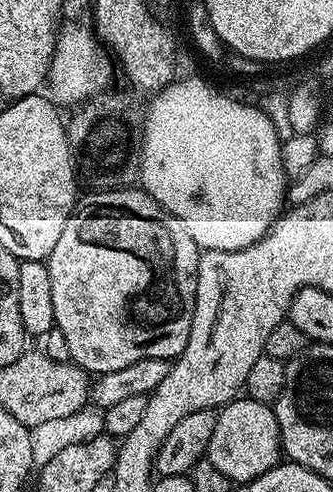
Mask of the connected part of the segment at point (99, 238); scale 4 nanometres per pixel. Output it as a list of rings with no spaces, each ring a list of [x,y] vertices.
[[[122,188],[120,190],[98,190],[78,201],[74,211],[69,215],[67,228],[55,243],[55,252],[47,260],[51,272],[51,305],[55,308],[55,329],[63,332],[63,340],[67,340],[67,352],[75,366],[93,376],[119,372],[119,368],[127,368],[127,364],[135,364],[135,360],[144,358],[167,358],[176,360],[187,348],[187,340],[191,336],[191,320],[195,316],[195,298],[197,296],[197,273],[202,251],[191,240],[191,232],[175,215],[168,214],[153,197],[140,188]]]

